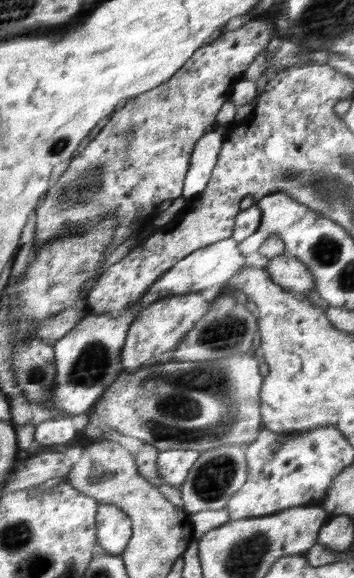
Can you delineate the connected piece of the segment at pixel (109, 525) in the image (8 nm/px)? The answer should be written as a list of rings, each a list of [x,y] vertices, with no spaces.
[[[103,503],[98,512],[98,539],[102,550],[121,555],[130,544],[133,524],[127,512],[115,503]]]

